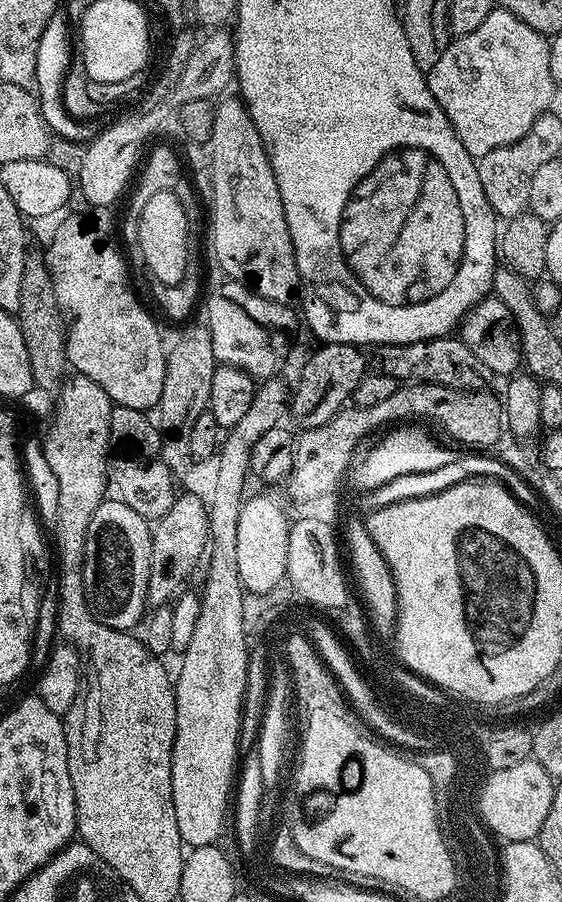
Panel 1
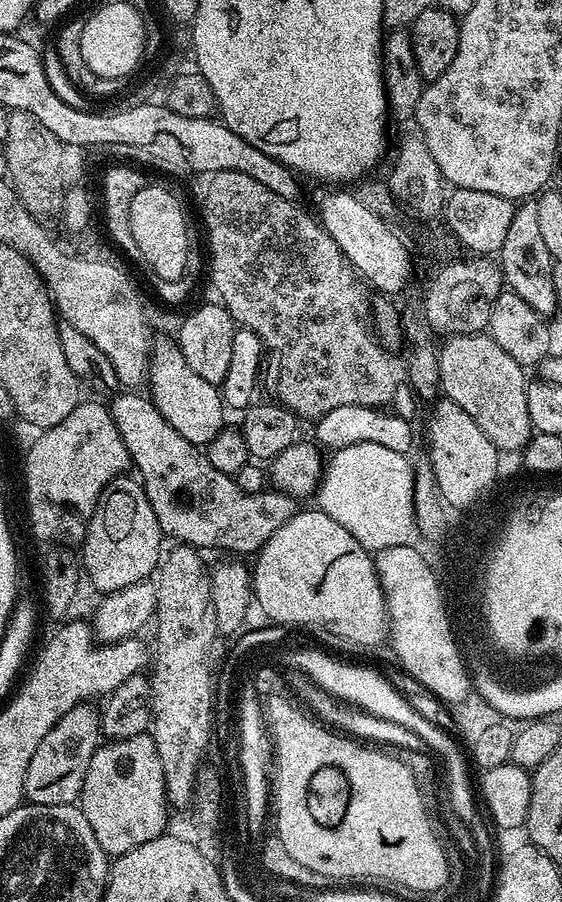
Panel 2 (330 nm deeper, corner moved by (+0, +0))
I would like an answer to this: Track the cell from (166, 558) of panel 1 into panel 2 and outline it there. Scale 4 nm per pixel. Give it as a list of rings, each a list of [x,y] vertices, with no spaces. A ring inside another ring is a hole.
[[[85,702],[74,706],[38,742],[38,750],[34,750],[34,758],[30,758],[30,766],[26,766],[24,779],[24,798],[30,804],[76,804],[80,799],[80,791],[86,782],[86,770],[90,770],[90,758],[94,758],[96,749],[102,743],[100,731],[100,712],[92,709],[91,703]]]

